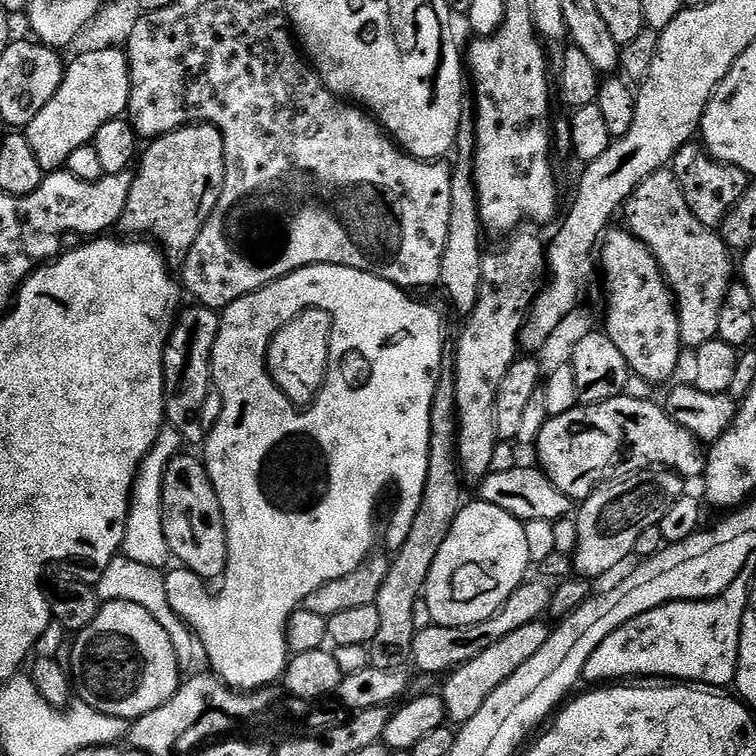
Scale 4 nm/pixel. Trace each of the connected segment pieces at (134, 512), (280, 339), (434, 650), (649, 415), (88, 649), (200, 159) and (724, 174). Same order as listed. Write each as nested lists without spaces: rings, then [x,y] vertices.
[[[165,426],[161,428],[154,446],[150,446],[146,458],[136,472],[136,481],[132,484],[132,501],[128,504],[128,525],[122,549],[122,555],[131,561],[164,570],[167,569],[168,560],[173,559],[164,529],[162,482],[166,478],[166,466],[170,466],[170,462],[181,455],[181,452],[182,441],[178,430]]]
[[[304,304],[296,316],[288,316],[288,320],[284,320],[284,324],[280,324],[280,328],[268,336],[268,344],[264,344],[264,376],[268,376],[268,382],[278,382],[282,390],[286,390],[287,396],[295,396],[301,402],[314,398],[322,374],[332,369],[330,353],[334,325],[336,316],[332,316],[332,308],[324,308],[324,304]]]
[[[531,580],[519,584],[514,594],[510,594],[510,598],[506,598],[504,605],[490,618],[486,618],[486,622],[474,622],[474,626],[442,626],[429,623],[428,628],[421,627],[414,638],[414,650],[412,651],[414,668],[425,672],[428,676],[434,676],[438,672],[447,674],[453,668],[460,668],[466,662],[478,658],[482,650],[494,646],[494,642],[506,638],[506,634],[510,634],[513,630],[518,630],[522,626],[530,626],[530,622],[535,620],[543,621],[548,614],[553,589],[547,588],[540,580]]]
[[[625,395],[615,396],[606,402],[578,406],[574,410],[566,410],[566,414],[549,416],[537,436],[534,451],[540,459],[539,467],[548,475],[550,482],[554,482],[554,486],[558,486],[558,490],[562,490],[562,494],[569,496],[573,502],[587,500],[597,488],[617,478],[632,478],[657,466],[670,468],[685,478],[700,478],[704,474],[706,459],[701,441],[692,436],[690,430],[678,426],[678,422],[674,422],[674,418],[670,418],[655,399],[639,400]]]
[[[134,602],[105,603],[94,622],[75,640],[80,647],[84,684],[94,695],[101,696],[94,704],[99,712],[131,722],[150,714],[150,710],[158,710],[180,689],[182,675],[167,631]]]
[[[185,124],[170,134],[157,136],[147,147],[135,167],[130,198],[126,198],[126,210],[122,210],[118,228],[128,238],[151,238],[162,249],[168,267],[180,270],[220,201],[224,189],[224,139],[213,124]]]
[[[700,142],[682,146],[682,150],[676,152],[670,167],[672,173],[678,178],[678,186],[682,186],[686,206],[690,206],[690,210],[694,210],[694,218],[698,218],[698,222],[702,222],[708,228],[719,229],[724,216],[734,206],[734,202],[742,198],[750,183],[747,172],[733,164],[715,160]]]

